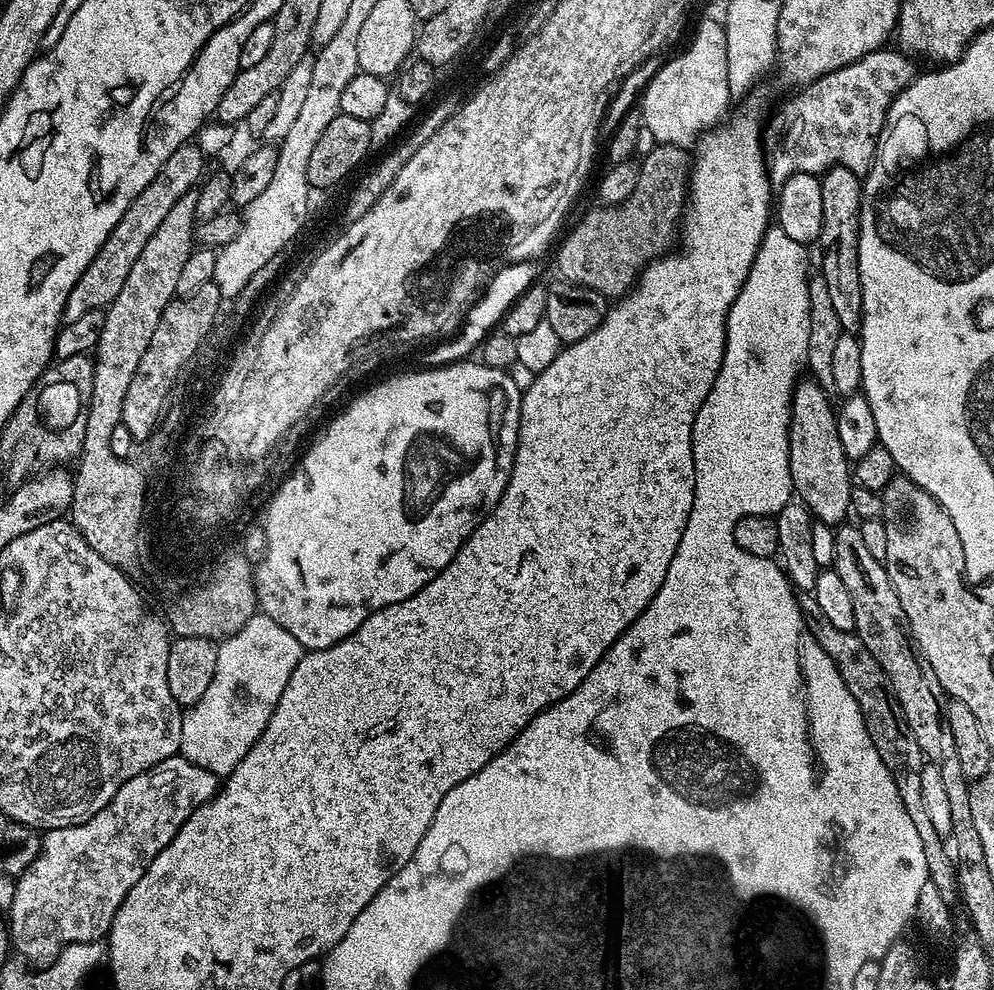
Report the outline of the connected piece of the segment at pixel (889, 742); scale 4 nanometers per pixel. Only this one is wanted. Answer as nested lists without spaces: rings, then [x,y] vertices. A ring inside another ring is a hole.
[[[800,592],[798,599],[800,611],[807,617],[808,629],[814,634],[818,646],[822,646],[822,650],[826,650],[826,654],[834,662],[838,674],[842,674],[842,682],[846,682],[846,690],[850,690],[850,694],[854,694],[854,702],[858,702],[858,710],[864,719],[866,734],[870,734],[870,742],[874,742],[874,746],[878,750],[878,758],[882,758],[886,770],[890,770],[890,778],[894,778],[894,782],[898,786],[898,794],[902,794],[902,806],[912,808],[912,812],[916,812],[916,808],[920,808],[922,799],[922,770],[926,761],[920,753],[918,742],[914,742],[914,734],[908,729],[908,724],[904,720],[895,698],[892,697],[892,687],[882,666],[878,666],[878,658],[874,658],[874,654],[870,654],[870,650],[866,650],[866,646],[856,637],[855,632],[838,630],[834,626],[830,626],[830,622],[826,622],[820,615],[818,602],[812,597],[811,592]]]

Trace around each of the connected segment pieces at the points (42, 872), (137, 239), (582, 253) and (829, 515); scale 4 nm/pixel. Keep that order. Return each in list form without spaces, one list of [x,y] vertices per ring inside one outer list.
[[[179,755],[170,757],[166,764],[130,778],[120,787],[118,794],[114,794],[111,802],[90,819],[65,828],[49,828],[43,833],[40,853],[15,881],[12,903],[6,909],[10,944],[15,955],[17,952],[21,956],[17,956],[21,961],[42,969],[53,964],[67,944],[103,941],[114,922],[114,914],[118,914],[118,906],[122,906],[134,882],[142,878],[144,869],[150,866],[150,862],[154,862],[162,849],[170,846],[174,834],[182,822],[190,818],[192,811],[216,795],[218,777],[210,770],[192,764]]]
[[[196,142],[184,144],[178,150],[174,150],[170,158],[166,158],[162,170],[158,170],[150,186],[146,186],[146,190],[142,190],[142,194],[138,194],[138,198],[134,198],[130,206],[126,206],[126,214],[118,218],[118,226],[114,226],[110,238],[106,238],[106,242],[98,250],[94,262],[86,266],[74,290],[70,290],[64,307],[65,321],[82,318],[82,314],[107,309],[108,305],[114,302],[114,298],[118,298],[118,290],[122,290],[122,285],[126,282],[126,274],[130,274],[130,266],[134,266],[138,254],[142,254],[142,246],[146,246],[150,234],[158,230],[158,226],[166,219],[167,212],[173,208],[174,202],[178,202],[182,194],[195,189],[201,183],[205,175],[204,162],[206,162],[206,155],[201,145]]]
[[[656,144],[653,147],[653,152],[642,161],[642,167],[639,169],[640,177],[638,178],[637,186],[634,188],[634,192],[630,194],[628,198],[616,207],[609,206],[597,206],[593,212],[588,212],[572,229],[568,232],[568,237],[564,241],[561,239],[559,241],[560,249],[556,252],[556,268],[560,271],[559,275],[571,282],[571,284],[581,284],[586,286],[590,290],[595,292],[600,292],[605,296],[605,298],[619,298],[625,296],[627,292],[632,291],[635,283],[640,278],[641,272],[643,272],[644,267],[651,260],[656,260],[658,257],[665,255],[677,243],[678,240],[678,229],[682,224],[682,217],[684,215],[684,210],[688,202],[688,178],[690,175],[690,156],[685,149],[679,148],[676,145],[668,144]]]
[[[812,378],[801,379],[792,392],[792,421],[788,423],[790,478],[793,493],[817,521],[839,526],[849,519],[848,507],[854,504],[854,472],[838,439],[837,409],[834,404],[832,408],[828,396]]]

